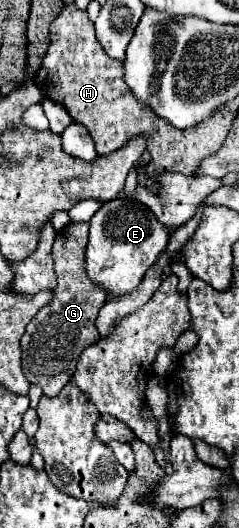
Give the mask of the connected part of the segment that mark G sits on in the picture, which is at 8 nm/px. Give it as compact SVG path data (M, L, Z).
M67 224L57 232L53 244L57 288L51 304L41 308L37 316L27 324L21 338L23 350L23 374L25 378L43 388L47 398L55 398L61 388L71 380L79 354L97 340L95 318L99 308L105 304L105 292L93 284L85 274L85 246L87 246L89 224Z

